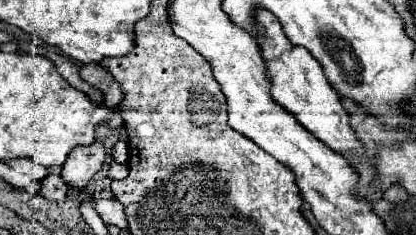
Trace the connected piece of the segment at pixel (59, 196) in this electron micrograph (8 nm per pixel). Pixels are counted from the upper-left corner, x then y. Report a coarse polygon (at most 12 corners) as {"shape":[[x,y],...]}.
{"shape":[[61,174],[43,180],[41,194],[47,200],[63,200],[67,184]]}

